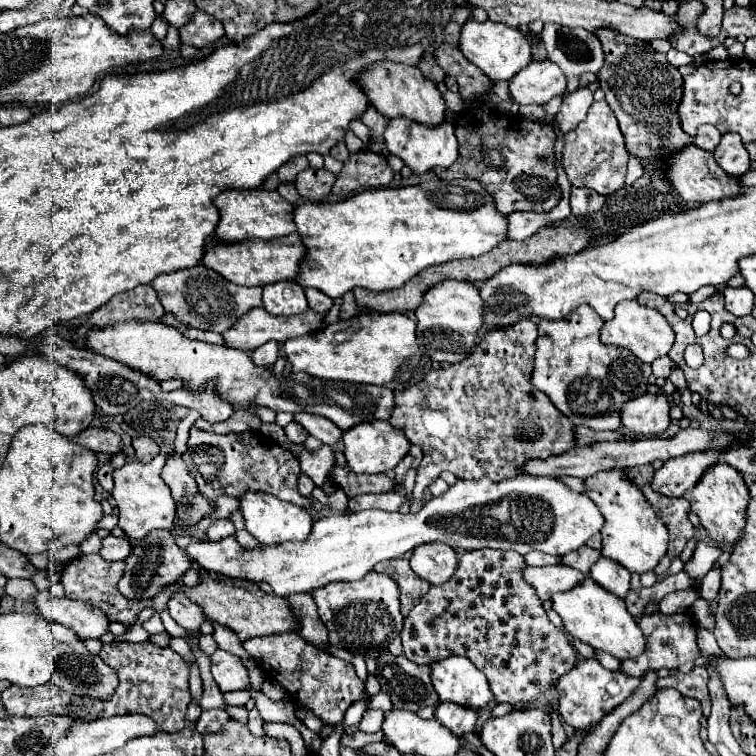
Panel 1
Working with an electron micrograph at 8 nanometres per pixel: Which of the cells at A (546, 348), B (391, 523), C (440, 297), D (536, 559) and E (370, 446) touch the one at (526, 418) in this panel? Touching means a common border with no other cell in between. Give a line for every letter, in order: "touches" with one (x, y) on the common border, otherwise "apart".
A: touches (539, 388)
B: touches (489, 478)
C: touches (463, 358)
D: apart
E: touches (402, 431)

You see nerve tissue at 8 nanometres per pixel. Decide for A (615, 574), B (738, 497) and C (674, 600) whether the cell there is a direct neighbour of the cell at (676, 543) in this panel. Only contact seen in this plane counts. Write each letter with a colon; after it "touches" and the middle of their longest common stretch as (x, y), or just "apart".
A: apart
B: touches (688, 502)
C: apart

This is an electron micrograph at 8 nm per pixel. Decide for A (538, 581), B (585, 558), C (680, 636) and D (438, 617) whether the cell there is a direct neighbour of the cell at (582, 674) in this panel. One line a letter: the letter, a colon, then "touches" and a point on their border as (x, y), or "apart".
A: apart
B: apart
C: touches (629, 675)
D: touches (567, 672)

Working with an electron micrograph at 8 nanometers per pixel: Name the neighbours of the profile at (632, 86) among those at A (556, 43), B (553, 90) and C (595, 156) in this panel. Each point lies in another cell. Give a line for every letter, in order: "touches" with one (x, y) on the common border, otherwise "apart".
A: touches (602, 50)
B: apart
C: touches (618, 125)

